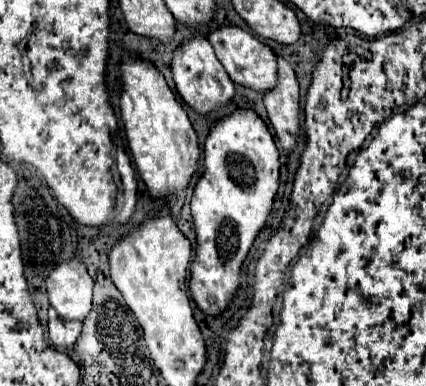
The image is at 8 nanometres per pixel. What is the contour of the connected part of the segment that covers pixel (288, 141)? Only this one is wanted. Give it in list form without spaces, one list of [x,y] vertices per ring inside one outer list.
[[[278,58],[278,88],[264,94],[268,118],[284,150],[292,150],[300,136],[300,96],[292,66]]]

